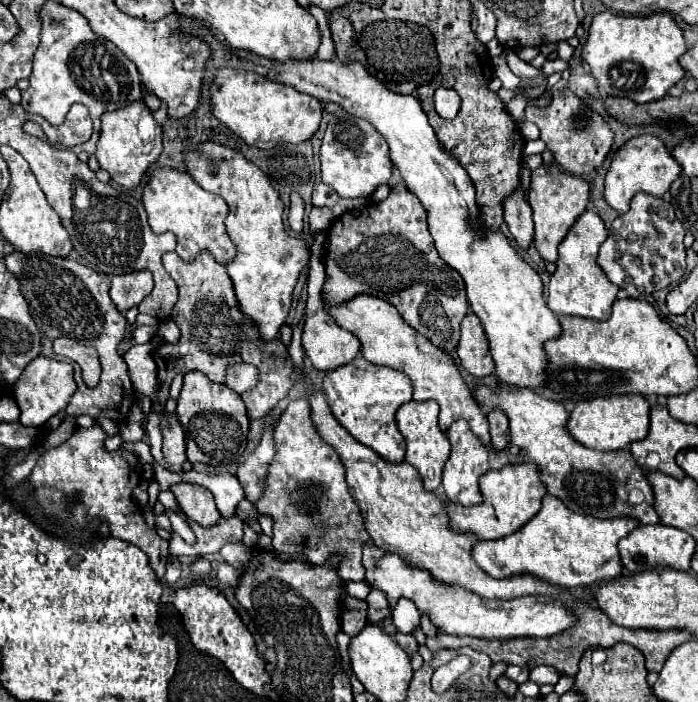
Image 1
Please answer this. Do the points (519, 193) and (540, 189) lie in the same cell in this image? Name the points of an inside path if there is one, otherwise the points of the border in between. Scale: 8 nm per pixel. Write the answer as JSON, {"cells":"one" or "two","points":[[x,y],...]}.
{"cells":"two","points":[[527,193],[529,205],[531,205],[531,209],[533,210],[534,239],[532,244]]}

